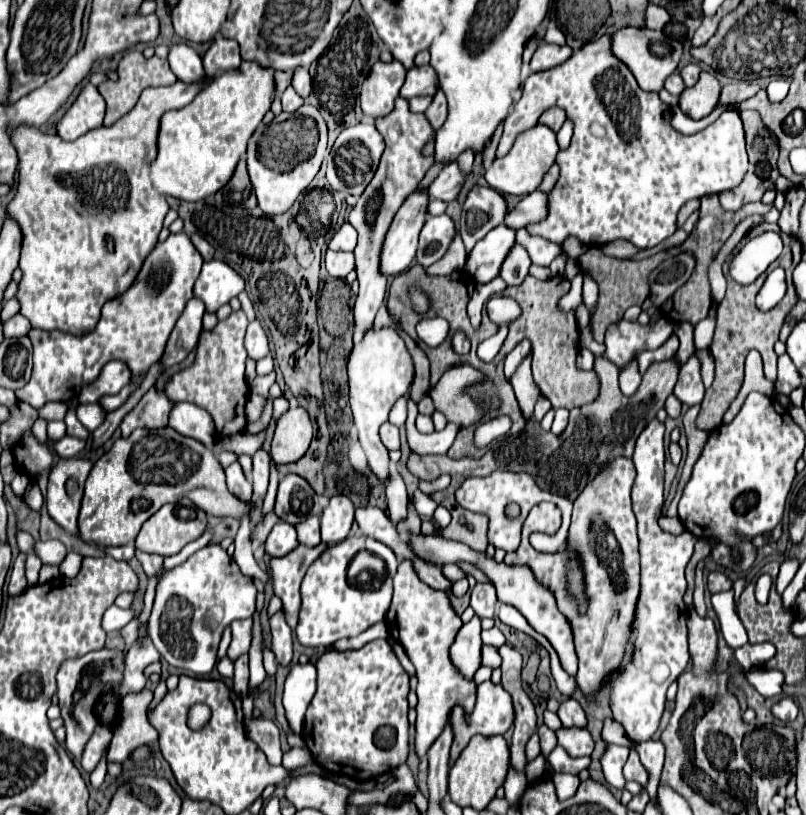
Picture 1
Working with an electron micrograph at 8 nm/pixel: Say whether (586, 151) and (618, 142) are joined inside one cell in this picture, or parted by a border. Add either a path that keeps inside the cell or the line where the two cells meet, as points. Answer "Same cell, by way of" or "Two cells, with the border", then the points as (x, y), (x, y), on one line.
Same cell, by way of (602, 146)

